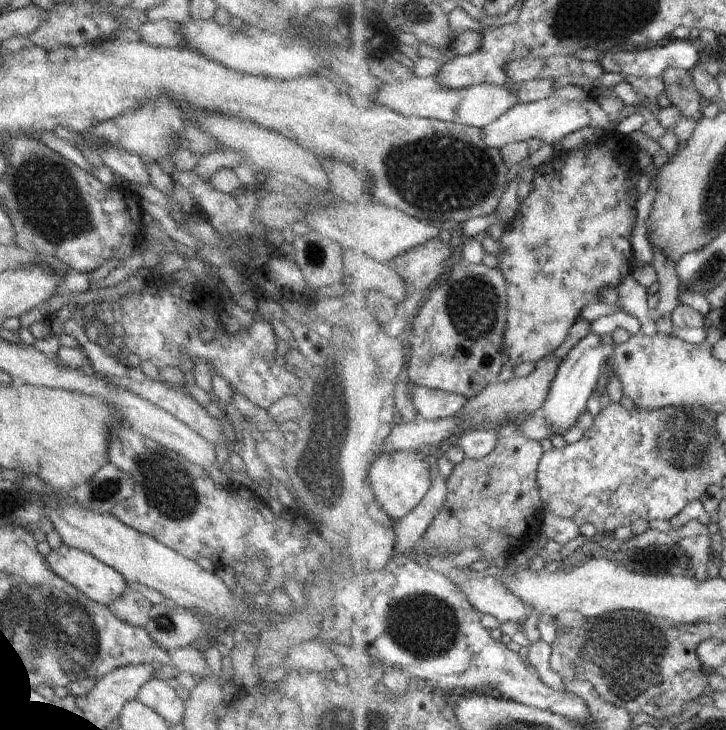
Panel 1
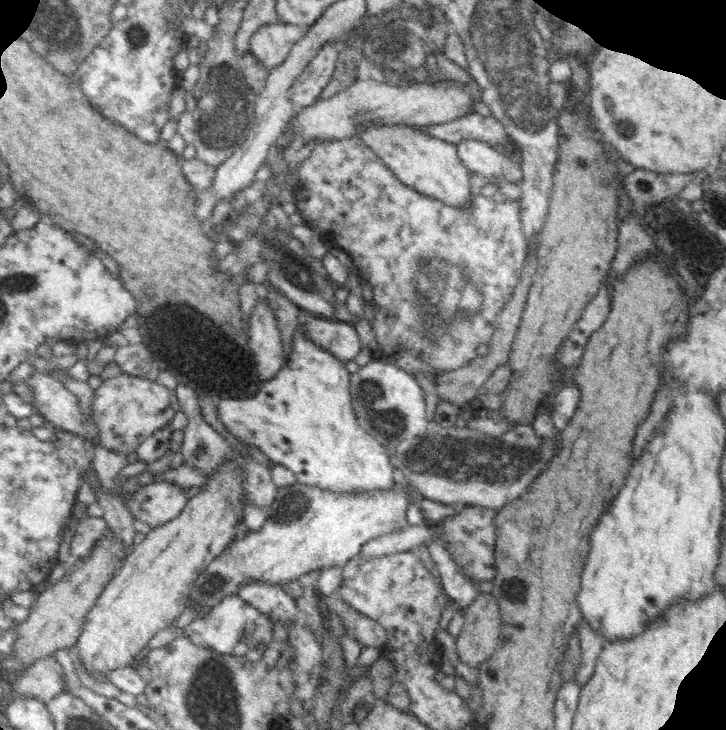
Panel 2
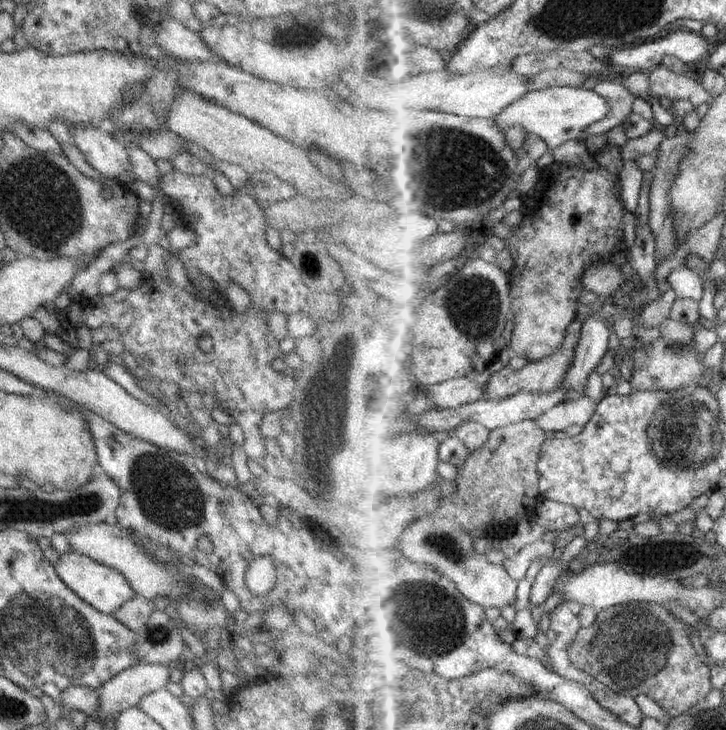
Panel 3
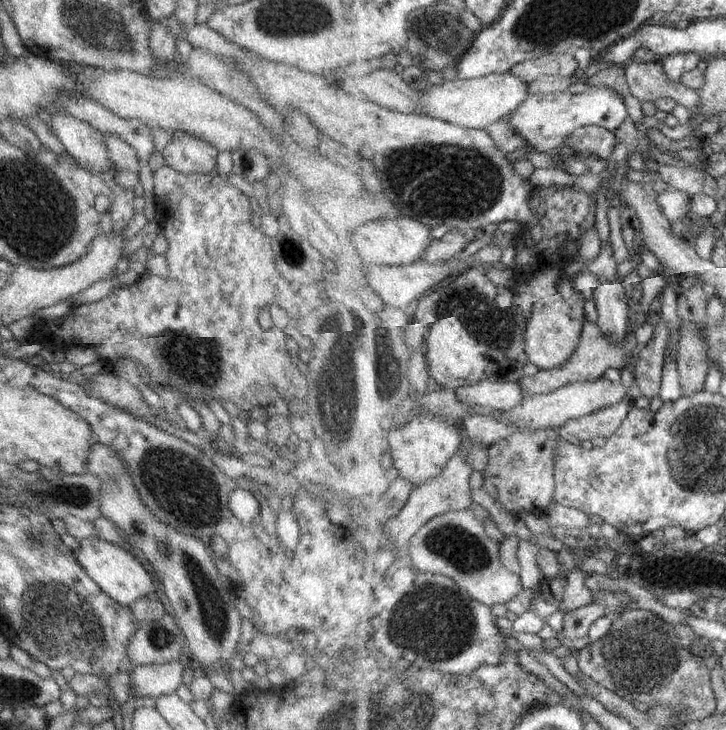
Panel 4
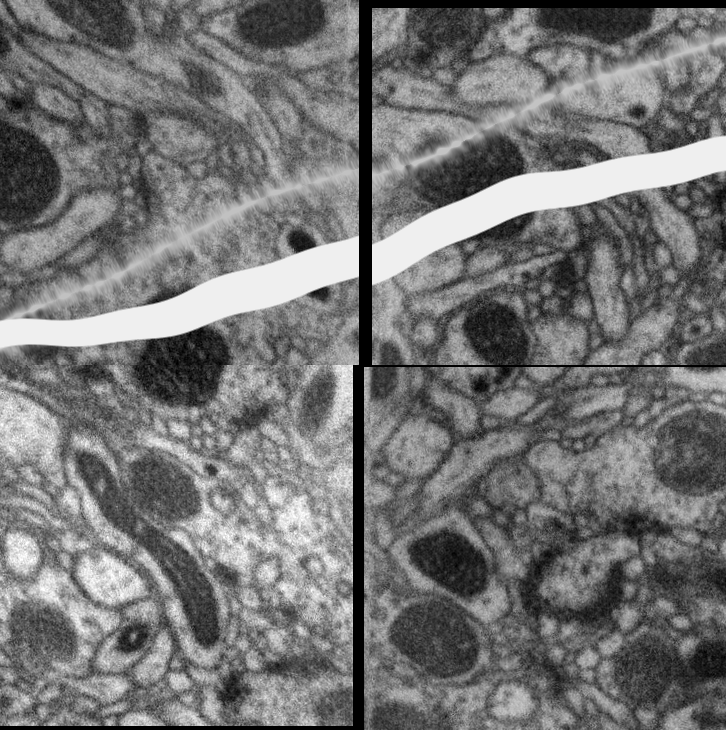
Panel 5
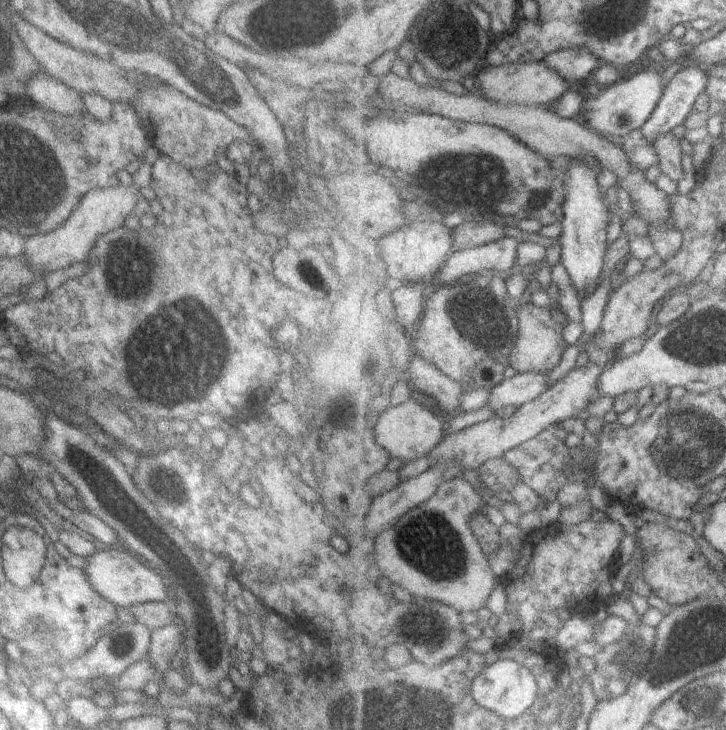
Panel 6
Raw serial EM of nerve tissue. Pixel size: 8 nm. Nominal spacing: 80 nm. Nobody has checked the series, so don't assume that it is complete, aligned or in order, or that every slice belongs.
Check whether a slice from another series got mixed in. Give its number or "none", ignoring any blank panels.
2

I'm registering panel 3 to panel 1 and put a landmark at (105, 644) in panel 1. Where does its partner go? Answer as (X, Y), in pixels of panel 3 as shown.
(105, 651)

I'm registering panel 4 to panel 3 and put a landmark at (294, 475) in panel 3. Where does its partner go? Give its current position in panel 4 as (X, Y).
(316, 473)

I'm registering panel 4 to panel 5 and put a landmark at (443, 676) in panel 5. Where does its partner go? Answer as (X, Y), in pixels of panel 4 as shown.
(437, 658)

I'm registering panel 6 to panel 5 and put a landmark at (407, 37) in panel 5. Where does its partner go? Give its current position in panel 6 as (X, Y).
(408, 41)

